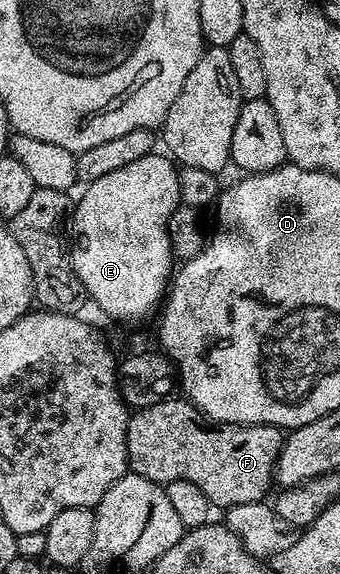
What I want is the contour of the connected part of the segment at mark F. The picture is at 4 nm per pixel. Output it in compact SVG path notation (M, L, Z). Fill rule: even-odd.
M170 396L136 411L127 428L129 470L152 482L191 480L214 507L262 501L275 482L283 434L276 426L211 422L192 402Z

